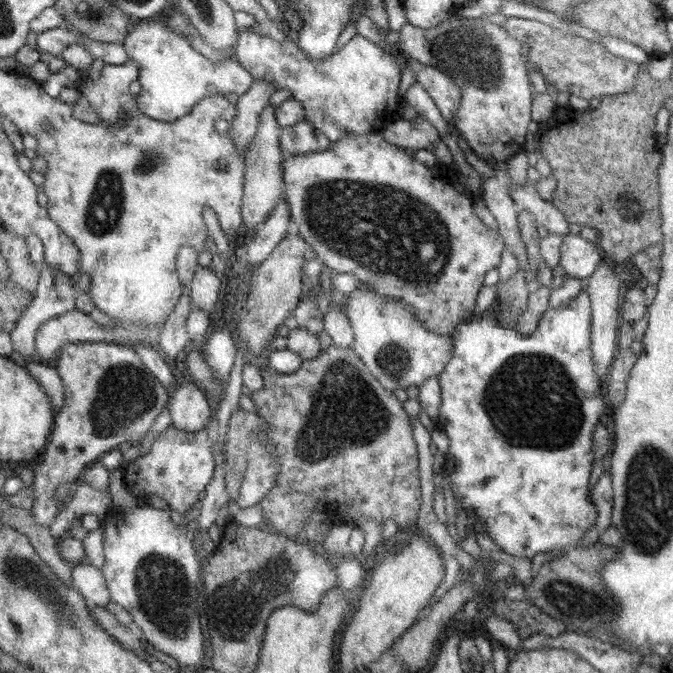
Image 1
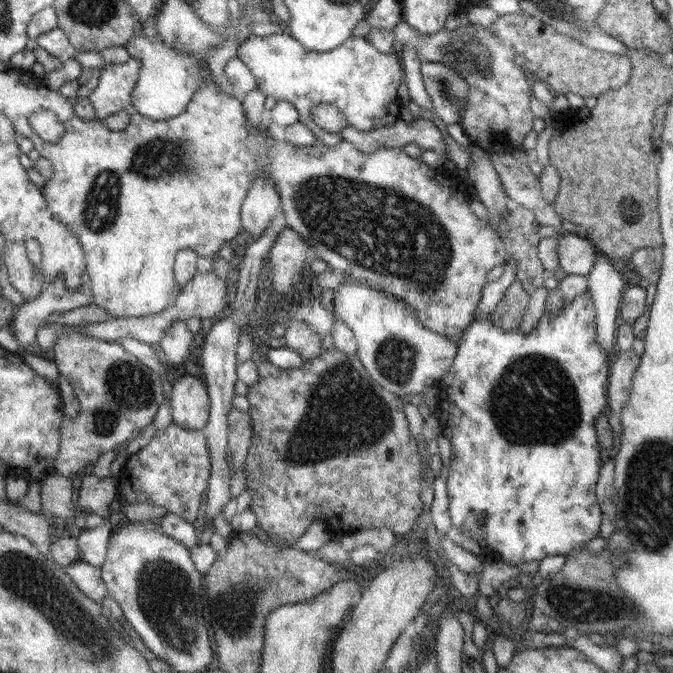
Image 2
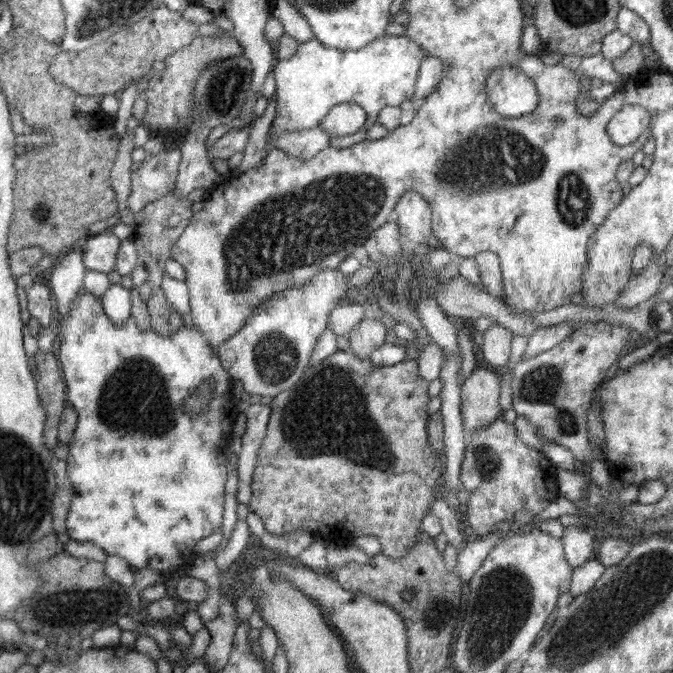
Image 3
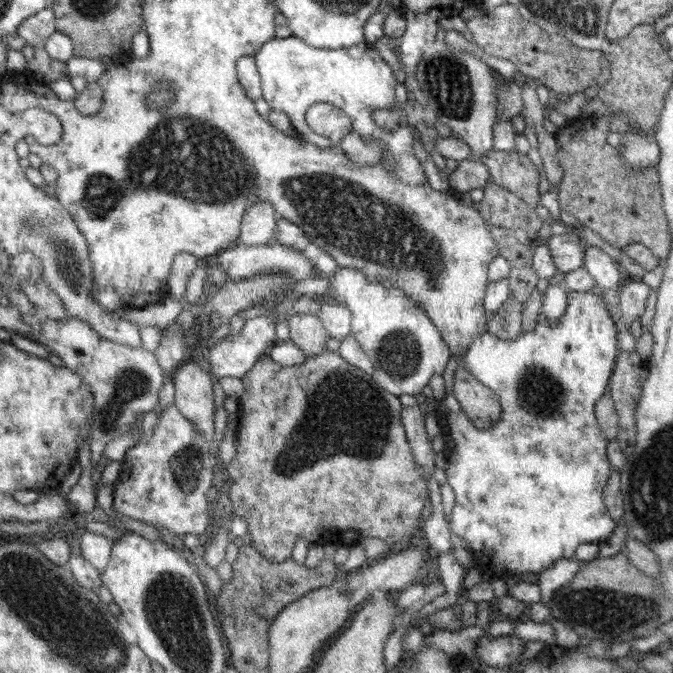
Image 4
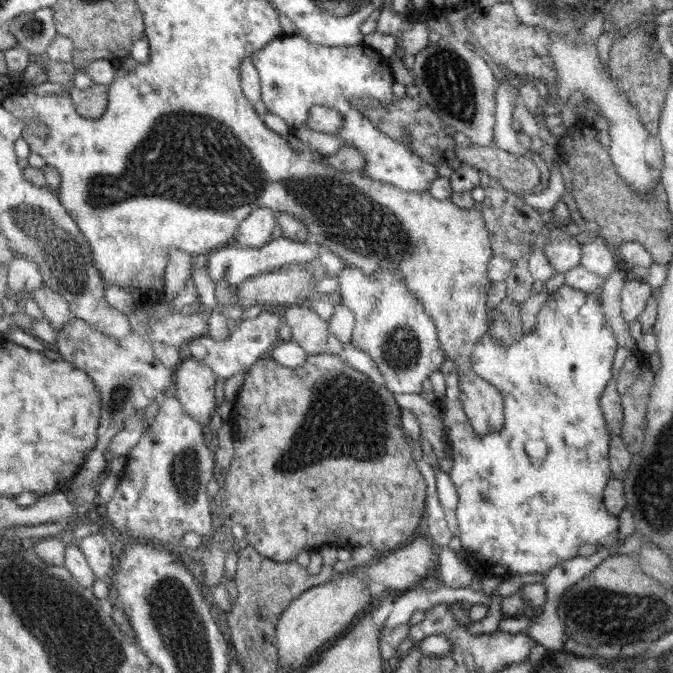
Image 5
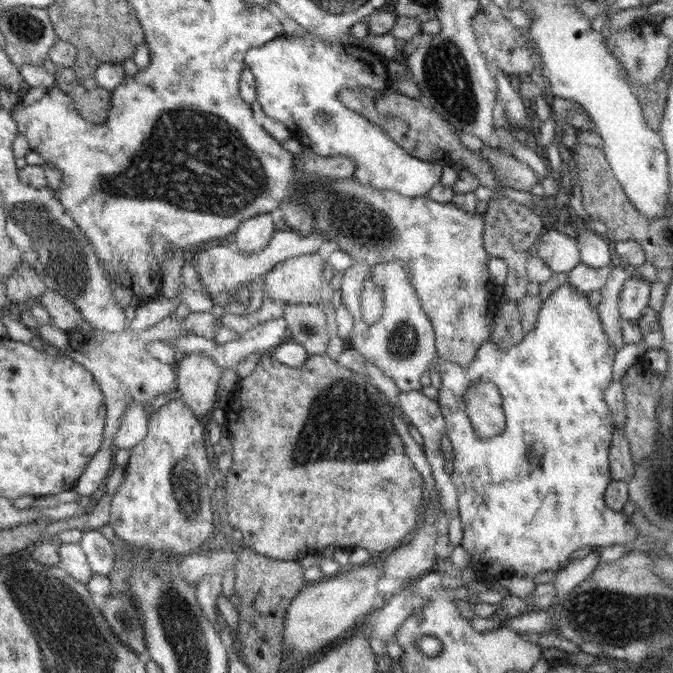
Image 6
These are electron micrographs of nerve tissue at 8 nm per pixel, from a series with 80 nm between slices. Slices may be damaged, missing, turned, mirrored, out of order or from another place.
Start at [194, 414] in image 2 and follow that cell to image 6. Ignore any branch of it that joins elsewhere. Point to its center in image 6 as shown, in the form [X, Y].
[198, 378]

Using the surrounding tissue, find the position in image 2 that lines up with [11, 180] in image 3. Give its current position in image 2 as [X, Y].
[661, 180]

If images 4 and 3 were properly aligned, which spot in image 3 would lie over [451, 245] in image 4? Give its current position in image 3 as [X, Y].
[221, 245]

